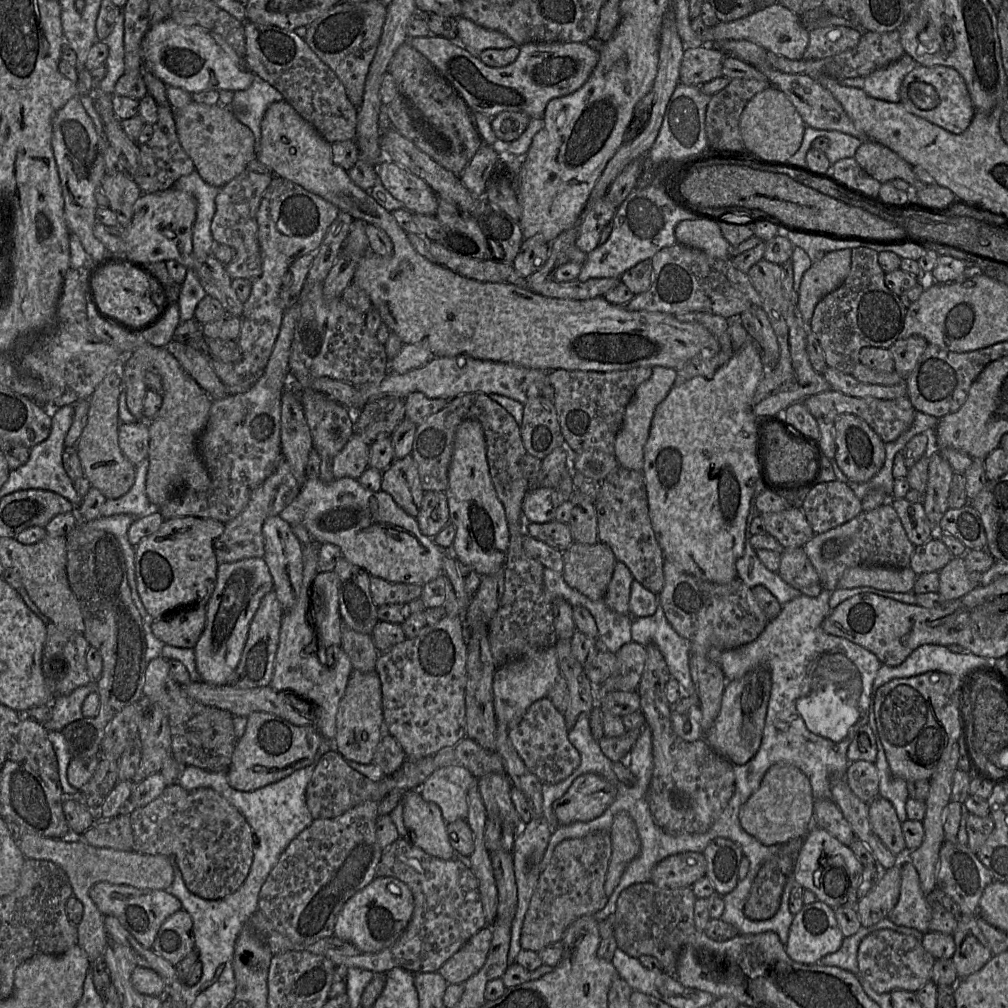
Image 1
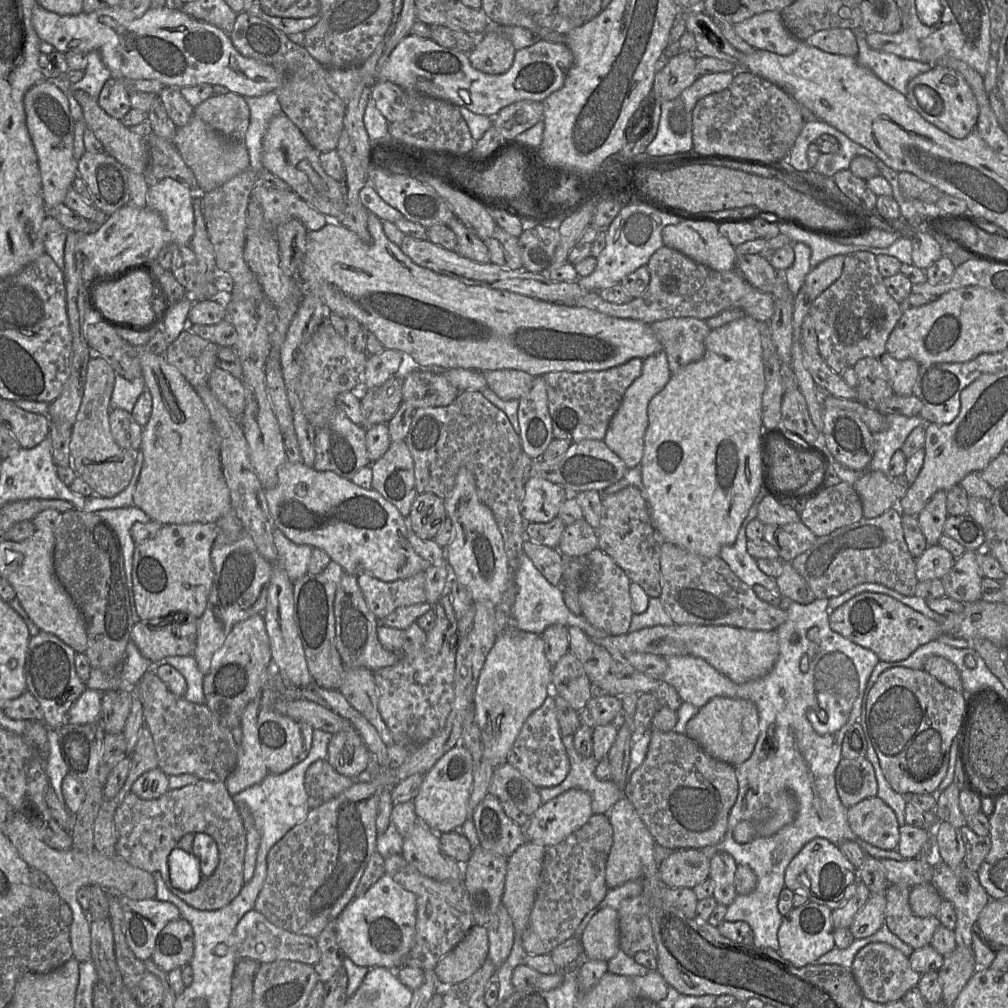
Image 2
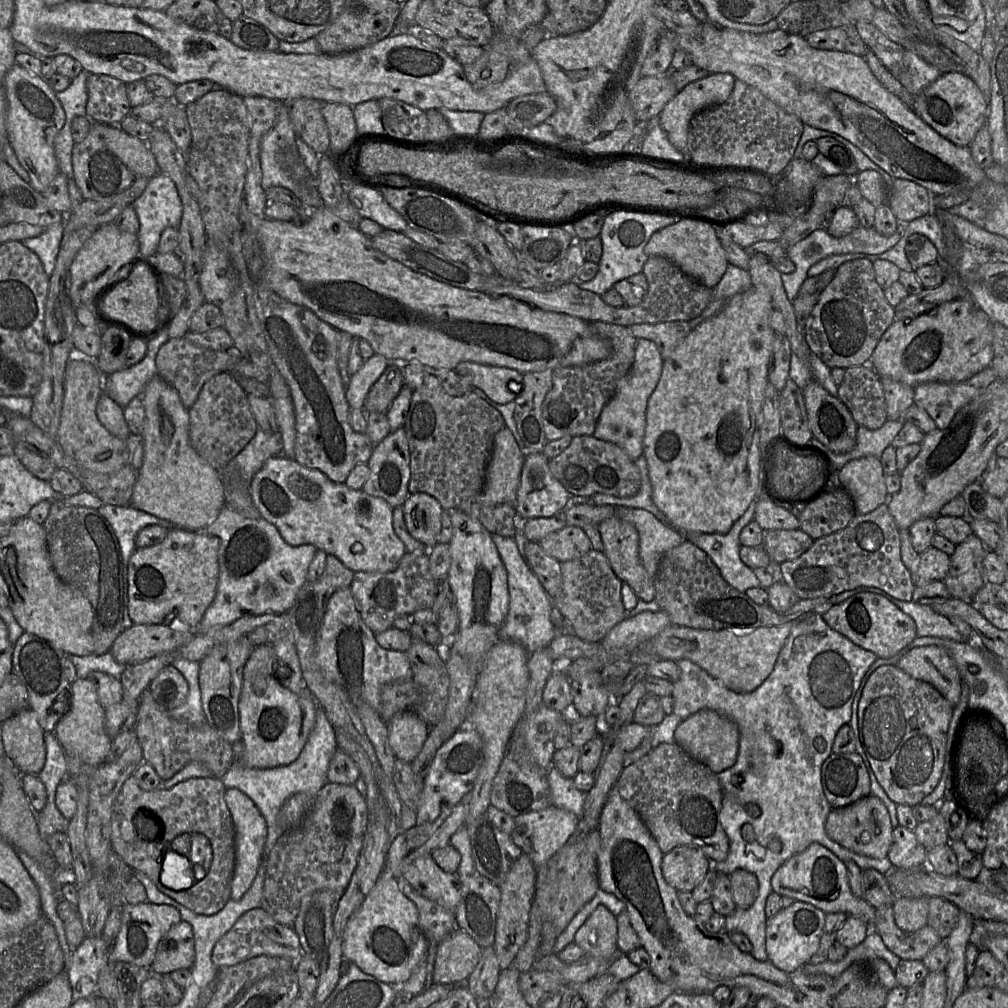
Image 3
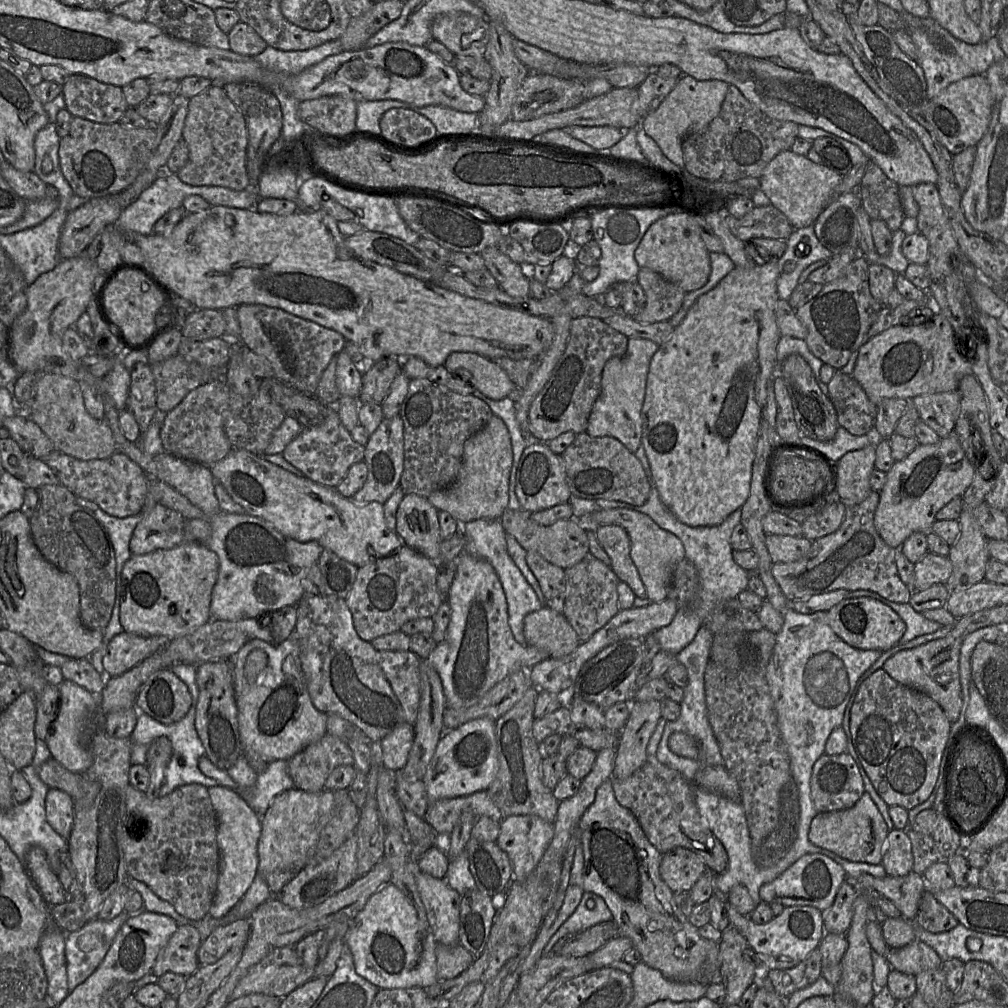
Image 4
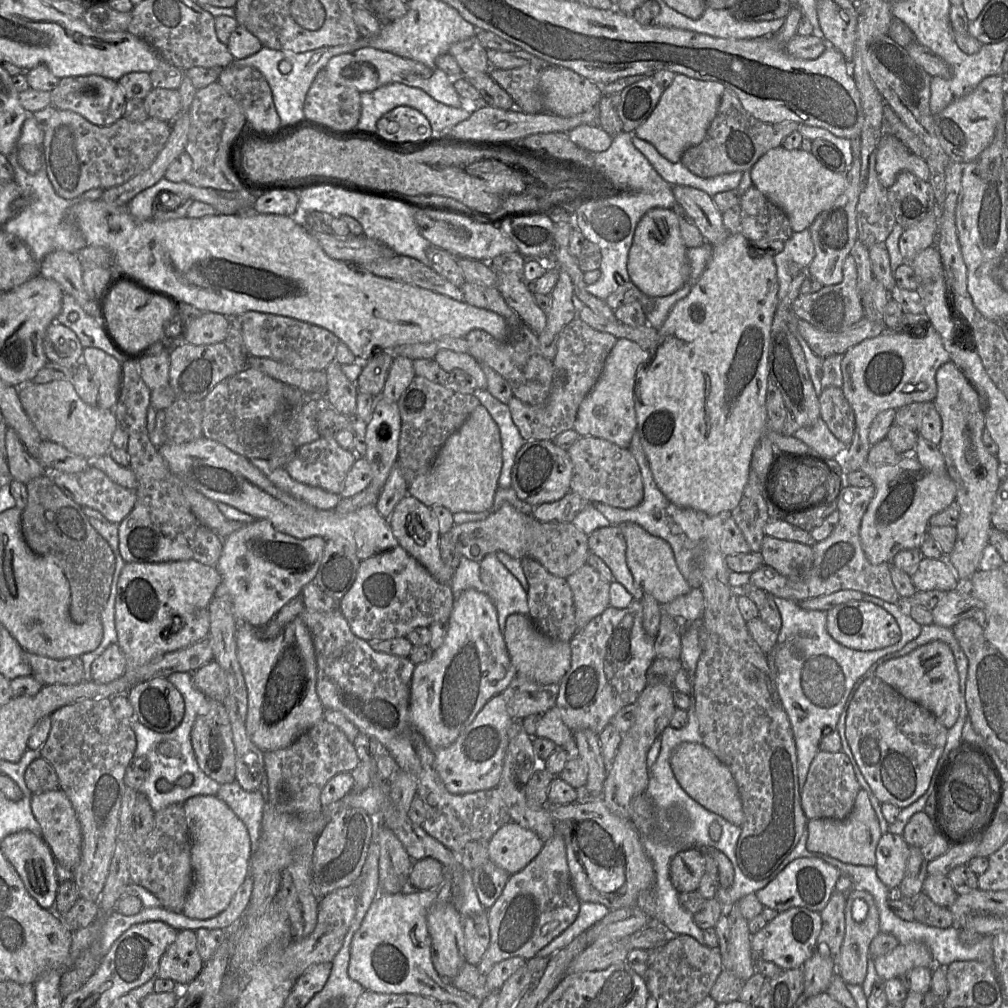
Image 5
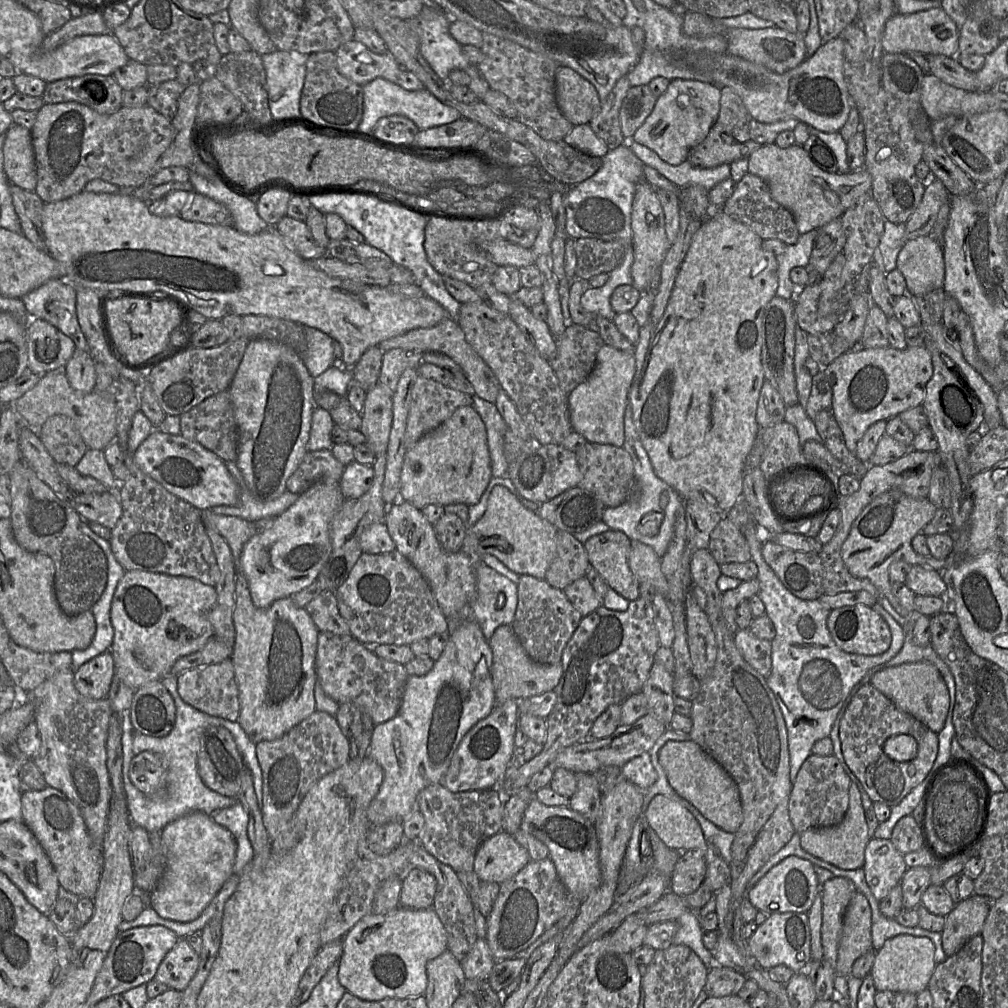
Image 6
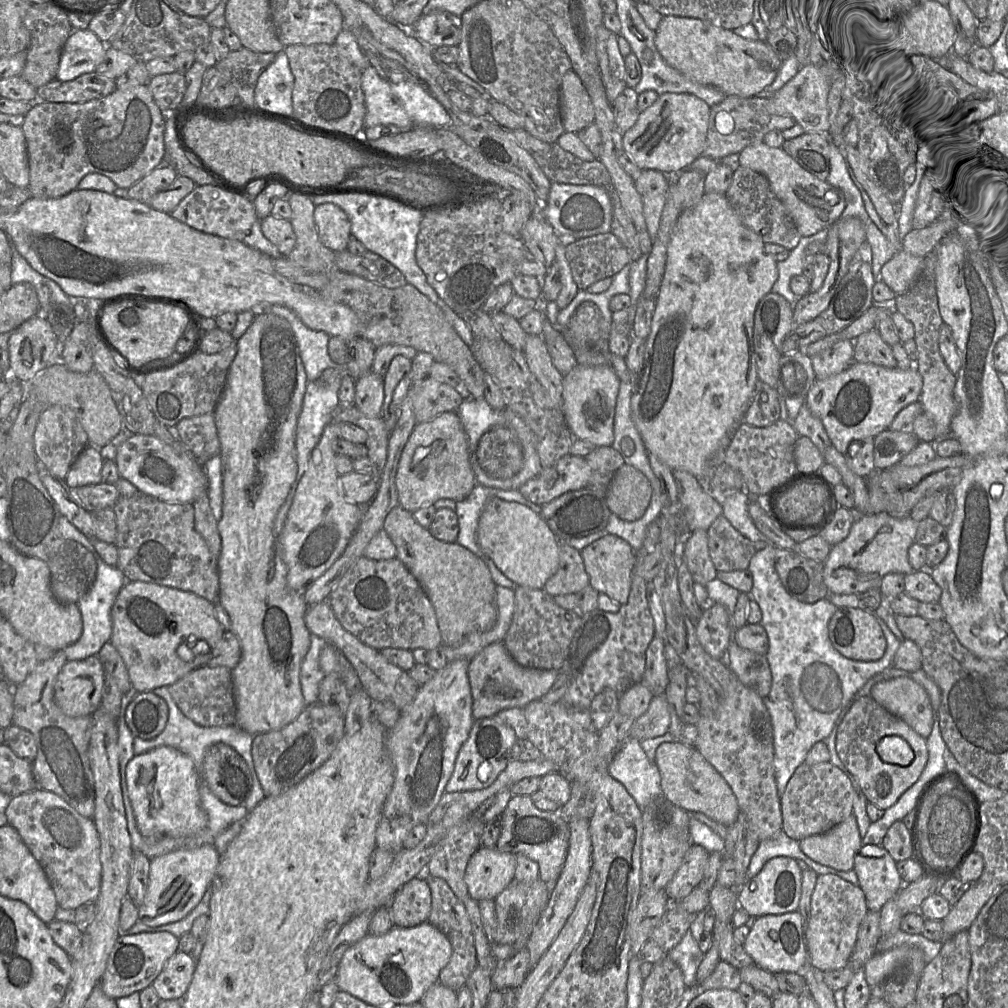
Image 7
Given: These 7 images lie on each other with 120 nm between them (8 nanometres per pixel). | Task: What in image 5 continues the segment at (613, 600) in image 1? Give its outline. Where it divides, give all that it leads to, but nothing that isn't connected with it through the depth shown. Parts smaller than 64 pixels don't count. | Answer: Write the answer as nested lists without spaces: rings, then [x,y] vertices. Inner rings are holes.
[[[589,564],[566,578],[573,594],[577,631],[610,607],[610,583]]]

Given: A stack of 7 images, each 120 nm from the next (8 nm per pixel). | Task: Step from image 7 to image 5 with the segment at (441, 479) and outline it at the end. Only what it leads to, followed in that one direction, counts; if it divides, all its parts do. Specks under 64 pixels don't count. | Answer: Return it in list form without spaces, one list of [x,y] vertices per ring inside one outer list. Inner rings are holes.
[[[477,406],[439,450],[430,470],[408,484],[408,495],[431,508],[442,506],[452,514],[491,510],[503,464],[500,430],[488,410]]]

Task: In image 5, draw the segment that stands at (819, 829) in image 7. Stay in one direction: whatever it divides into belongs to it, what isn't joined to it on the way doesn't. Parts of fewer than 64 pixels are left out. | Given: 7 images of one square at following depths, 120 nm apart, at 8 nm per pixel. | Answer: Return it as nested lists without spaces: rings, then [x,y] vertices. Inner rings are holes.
[[[819,751],[809,767],[806,782],[800,792],[801,807],[806,819],[845,819],[851,812],[860,789],[852,763],[845,753]]]

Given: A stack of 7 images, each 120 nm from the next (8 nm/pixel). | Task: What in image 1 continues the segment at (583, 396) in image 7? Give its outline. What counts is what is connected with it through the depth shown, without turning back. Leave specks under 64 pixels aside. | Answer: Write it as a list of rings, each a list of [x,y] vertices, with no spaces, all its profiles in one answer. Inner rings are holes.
[[[654,366],[652,367],[651,377],[637,387],[631,401],[625,409],[622,426],[615,439],[614,455],[618,460],[619,466],[636,471],[643,470],[644,446],[649,436],[655,409],[674,387],[676,374],[676,369]]]

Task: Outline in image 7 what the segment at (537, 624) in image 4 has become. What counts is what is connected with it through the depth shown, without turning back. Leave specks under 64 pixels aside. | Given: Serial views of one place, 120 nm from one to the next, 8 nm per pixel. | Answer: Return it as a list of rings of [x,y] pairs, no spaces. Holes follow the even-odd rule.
[[[504,642],[485,647],[470,660],[468,679],[472,694],[472,716],[475,720],[495,716],[502,710],[520,707],[540,699],[553,686],[559,671],[526,668],[519,665],[508,653]]]

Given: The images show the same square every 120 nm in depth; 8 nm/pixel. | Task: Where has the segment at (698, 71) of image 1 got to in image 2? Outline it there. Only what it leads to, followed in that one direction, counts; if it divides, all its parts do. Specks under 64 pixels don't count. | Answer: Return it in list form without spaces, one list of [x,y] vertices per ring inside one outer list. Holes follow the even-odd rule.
[[[676,53],[660,66],[654,77],[649,107],[653,107],[653,100],[666,102],[678,98],[683,90],[691,86],[698,78],[696,63],[697,56]]]

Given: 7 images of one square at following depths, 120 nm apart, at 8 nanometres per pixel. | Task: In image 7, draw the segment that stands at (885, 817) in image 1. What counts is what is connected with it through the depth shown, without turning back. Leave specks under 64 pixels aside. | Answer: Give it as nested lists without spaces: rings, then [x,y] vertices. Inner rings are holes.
[[[854,814],[829,831],[806,837],[799,842],[801,851],[807,857],[840,871],[853,869],[855,855],[862,845]]]

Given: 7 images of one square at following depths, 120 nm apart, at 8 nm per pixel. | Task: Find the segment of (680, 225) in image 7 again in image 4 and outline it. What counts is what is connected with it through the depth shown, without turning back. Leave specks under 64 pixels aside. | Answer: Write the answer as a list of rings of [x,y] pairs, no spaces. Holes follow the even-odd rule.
[[[766,261],[764,264],[754,267],[735,267],[713,289],[696,300],[683,321],[675,327],[669,340],[659,346],[651,359],[641,411],[641,444],[645,449],[652,478],[661,502],[680,522],[688,526],[718,526],[731,513],[741,509],[748,499],[757,435],[766,400],[767,383],[771,377],[774,378],[774,370],[776,370],[777,365],[777,345],[781,336],[775,316],[775,304],[779,299],[777,293],[778,276],[779,271],[776,262]]]

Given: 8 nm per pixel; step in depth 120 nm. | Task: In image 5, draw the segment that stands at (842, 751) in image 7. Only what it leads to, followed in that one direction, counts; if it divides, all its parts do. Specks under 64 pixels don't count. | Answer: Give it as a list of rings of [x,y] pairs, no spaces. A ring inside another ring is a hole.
[[[871,676],[853,697],[845,734],[855,761],[877,800],[902,809],[929,788],[948,730],[929,710],[905,698],[880,678]]]

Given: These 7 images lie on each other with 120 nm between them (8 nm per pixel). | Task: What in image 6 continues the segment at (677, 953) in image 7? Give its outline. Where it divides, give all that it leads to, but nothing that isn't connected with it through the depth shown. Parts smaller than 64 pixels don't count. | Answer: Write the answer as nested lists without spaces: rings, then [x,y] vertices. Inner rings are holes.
[[[687,910],[677,920],[677,931],[672,939],[672,945],[689,947],[710,968],[713,966],[713,955],[706,950],[702,943],[703,930],[701,929],[696,911]]]

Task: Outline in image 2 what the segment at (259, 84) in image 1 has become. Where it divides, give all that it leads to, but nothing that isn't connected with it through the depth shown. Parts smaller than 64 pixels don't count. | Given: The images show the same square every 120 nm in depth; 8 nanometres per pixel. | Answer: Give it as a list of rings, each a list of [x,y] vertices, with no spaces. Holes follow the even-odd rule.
[[[275,92],[258,97],[244,97],[250,109],[250,125],[244,143],[250,156],[250,168],[255,172],[263,170],[263,138],[271,119],[282,113]]]

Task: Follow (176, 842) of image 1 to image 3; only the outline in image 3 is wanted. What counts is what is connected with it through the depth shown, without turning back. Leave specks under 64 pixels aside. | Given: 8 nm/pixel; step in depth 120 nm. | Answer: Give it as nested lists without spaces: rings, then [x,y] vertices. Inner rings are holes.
[[[133,776],[123,783],[115,799],[111,816],[111,844],[113,851],[130,866],[134,872],[142,872],[164,894],[181,905],[200,915],[214,915],[219,912],[230,900],[231,883],[235,868],[235,828],[232,816],[224,799],[226,787],[216,777],[190,778],[176,784],[170,789],[158,788],[153,791],[144,791]],[[187,833],[201,833],[205,835],[212,848],[212,862],[205,877],[196,881],[186,890],[173,890],[167,887],[161,879],[162,863],[170,843],[178,835]]]

